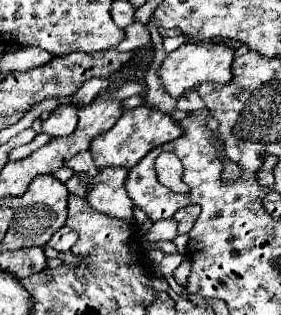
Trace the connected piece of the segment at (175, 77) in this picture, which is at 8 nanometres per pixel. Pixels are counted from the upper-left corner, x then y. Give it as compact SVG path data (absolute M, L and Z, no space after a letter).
M187 43L179 49L167 53L165 61L161 63L157 77L165 91L179 99L185 91L197 87L199 83L229 83L233 79L231 65L233 65L235 51L225 43Z

